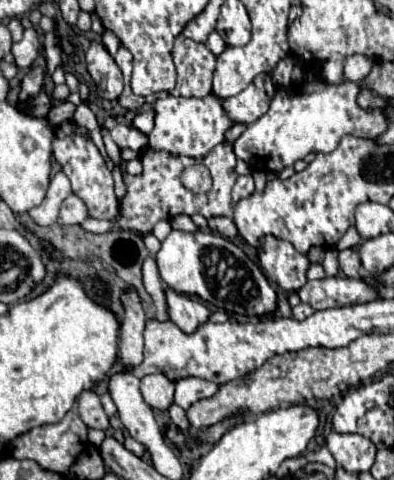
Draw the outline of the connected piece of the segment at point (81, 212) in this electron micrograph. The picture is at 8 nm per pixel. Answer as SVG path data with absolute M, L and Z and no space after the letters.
M70 194L70 196L62 202L58 222L64 224L64 226L66 226L66 224L82 224L86 218L88 218L88 208L86 208L86 204L84 204L76 194Z

